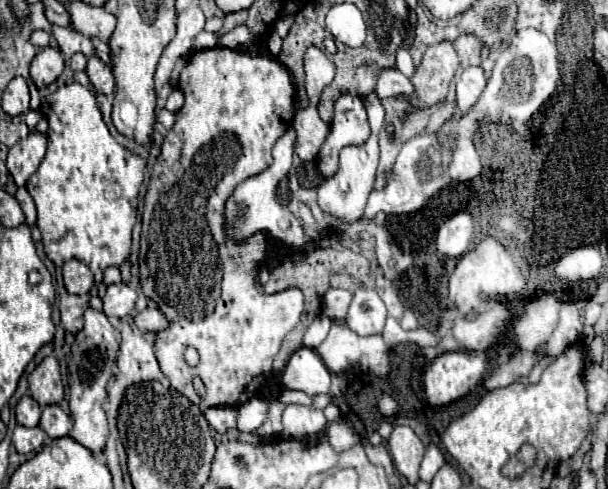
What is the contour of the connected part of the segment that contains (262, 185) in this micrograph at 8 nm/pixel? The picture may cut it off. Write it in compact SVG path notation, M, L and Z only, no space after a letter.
M289 127L285 131L285 135L281 135L277 139L275 145L277 147L273 149L273 165L265 173L261 173L261 175L257 175L253 179L247 179L245 183L241 183L237 187L237 191L231 195L231 199L227 201L227 205L225 205L225 227L227 227L227 235L231 235L233 239L241 241L241 239L245 239L245 237L249 237L249 235L265 229L265 231L269 231L271 237L283 239L285 245L299 247L299 249L315 249L317 241L313 237L309 237L301 229L301 225L295 219L295 215L289 209L281 207L277 203L277 199L275 199L275 189L277 189L279 179L285 177L287 171L291 169L291 157L293 157L293 147L295 147L295 129Z

